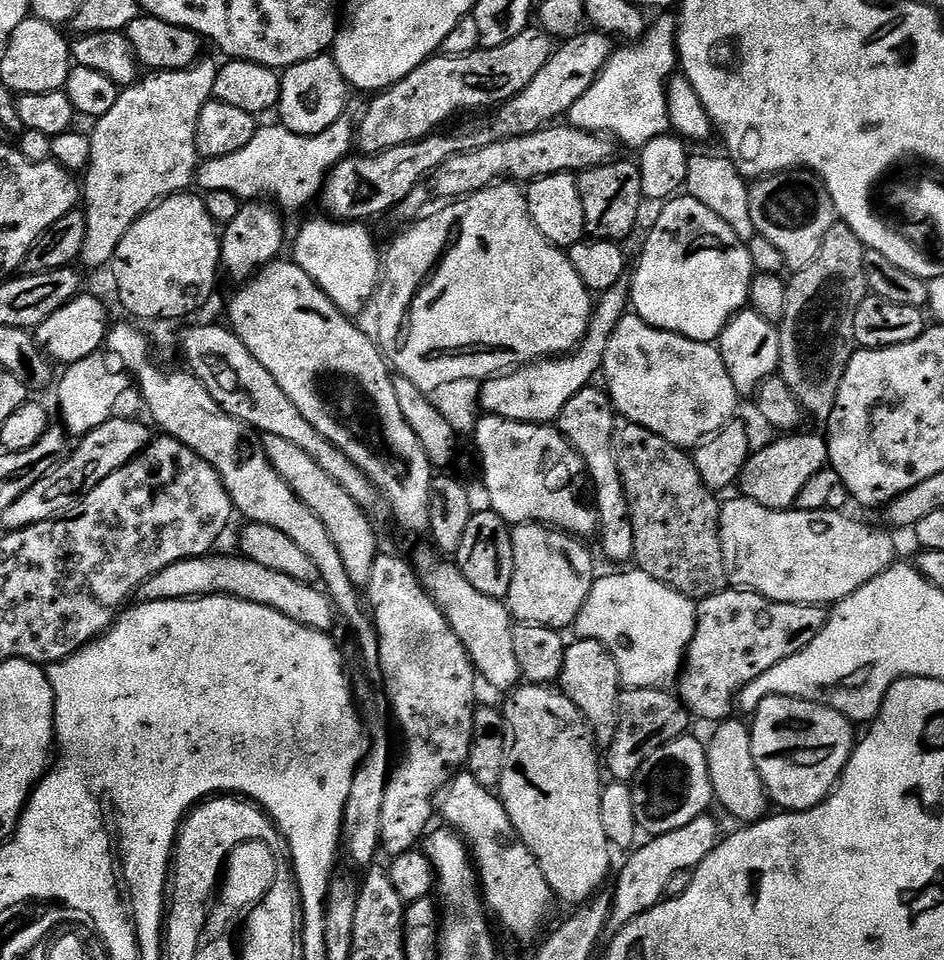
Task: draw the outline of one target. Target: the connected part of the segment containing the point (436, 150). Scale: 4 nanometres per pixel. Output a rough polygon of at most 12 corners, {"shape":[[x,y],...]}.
{"shape":[[565,39],[534,82],[472,132],[349,154],[324,179],[325,213],[391,213],[442,162],[534,134],[572,109],[614,51]]}

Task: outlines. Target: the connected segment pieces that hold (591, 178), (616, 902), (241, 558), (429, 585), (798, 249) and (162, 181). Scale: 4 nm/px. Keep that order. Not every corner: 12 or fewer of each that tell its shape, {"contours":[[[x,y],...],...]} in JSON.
{"contours":[[[639,163],[579,173],[584,230],[624,239],[644,200]],[[712,814],[645,839],[615,873],[607,931],[665,899],[717,851]],[[243,554],[158,570],[143,602],[233,596],[326,633],[338,610],[323,587]],[[428,548],[420,582],[464,643],[479,679],[521,683],[514,621],[460,565]],[[811,170],[749,187],[750,218],[799,274],[838,223]],[[217,61],[152,72],[90,132],[86,243],[193,187]]]}

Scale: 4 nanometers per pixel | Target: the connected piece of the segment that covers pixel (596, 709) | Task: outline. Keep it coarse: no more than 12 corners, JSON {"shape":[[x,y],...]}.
{"shape":[[606,646],[564,649],[560,691],[600,746],[620,715],[620,671]]}

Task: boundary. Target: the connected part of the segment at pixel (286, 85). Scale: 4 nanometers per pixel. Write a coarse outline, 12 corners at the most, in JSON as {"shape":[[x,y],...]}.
{"shape":[[331,55],[283,69],[279,123],[322,134],[350,85]]}

